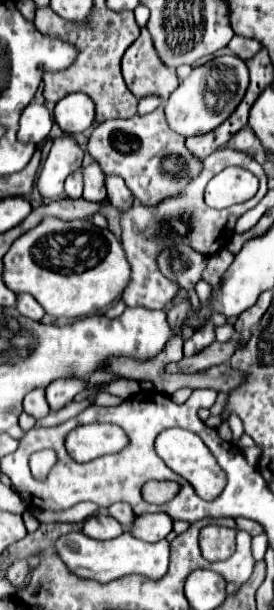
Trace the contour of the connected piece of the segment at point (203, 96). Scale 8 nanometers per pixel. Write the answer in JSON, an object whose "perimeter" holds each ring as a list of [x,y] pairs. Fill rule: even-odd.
{"perimeter":[[[218,56],[204,66],[192,70],[192,74],[180,82],[166,102],[166,120],[172,130],[184,136],[206,134],[218,128],[240,104],[248,88],[248,66],[238,56]]]}

